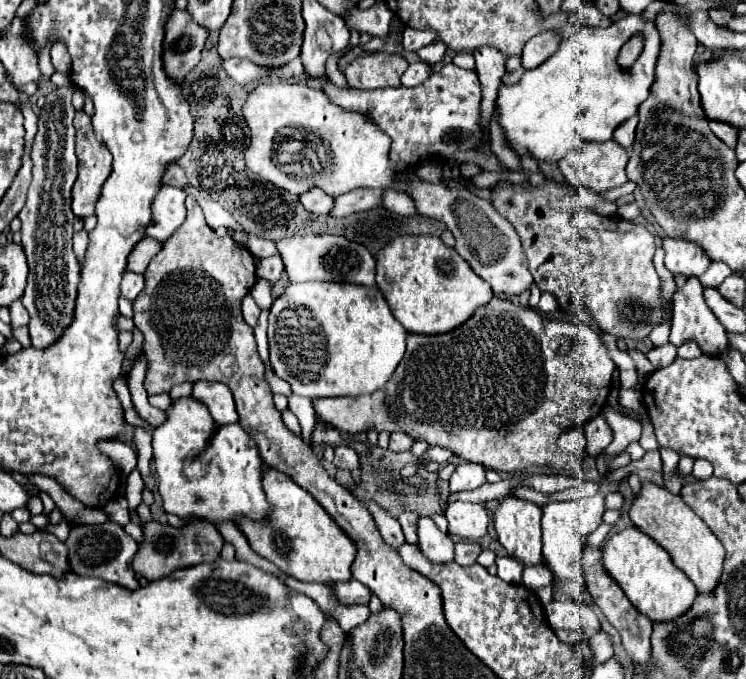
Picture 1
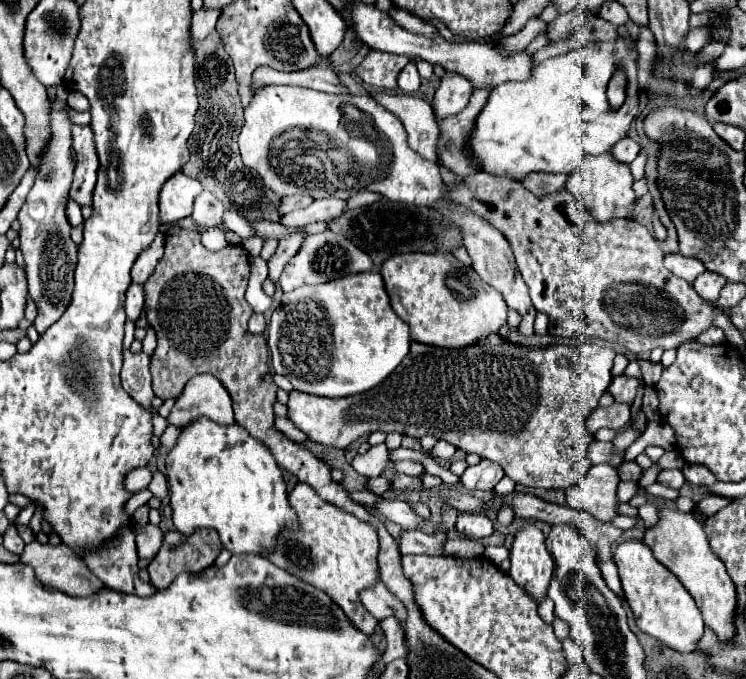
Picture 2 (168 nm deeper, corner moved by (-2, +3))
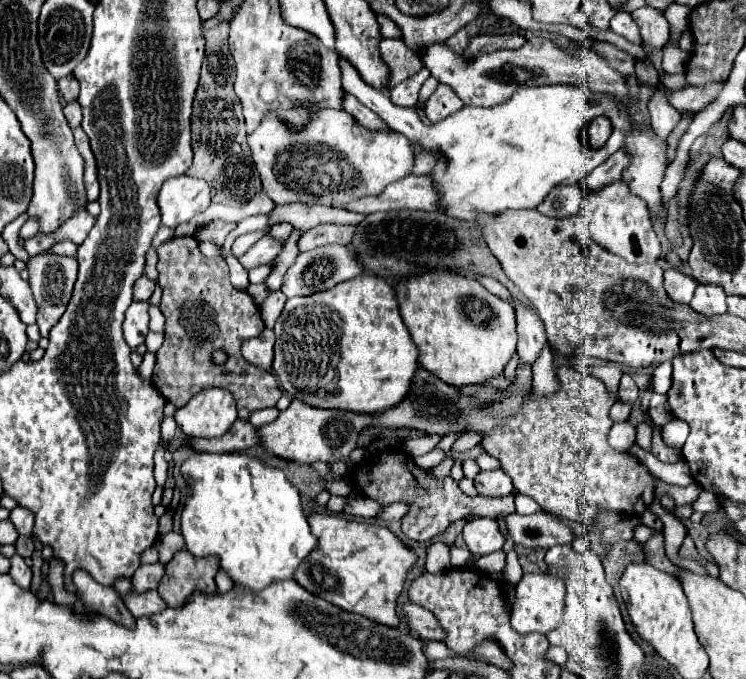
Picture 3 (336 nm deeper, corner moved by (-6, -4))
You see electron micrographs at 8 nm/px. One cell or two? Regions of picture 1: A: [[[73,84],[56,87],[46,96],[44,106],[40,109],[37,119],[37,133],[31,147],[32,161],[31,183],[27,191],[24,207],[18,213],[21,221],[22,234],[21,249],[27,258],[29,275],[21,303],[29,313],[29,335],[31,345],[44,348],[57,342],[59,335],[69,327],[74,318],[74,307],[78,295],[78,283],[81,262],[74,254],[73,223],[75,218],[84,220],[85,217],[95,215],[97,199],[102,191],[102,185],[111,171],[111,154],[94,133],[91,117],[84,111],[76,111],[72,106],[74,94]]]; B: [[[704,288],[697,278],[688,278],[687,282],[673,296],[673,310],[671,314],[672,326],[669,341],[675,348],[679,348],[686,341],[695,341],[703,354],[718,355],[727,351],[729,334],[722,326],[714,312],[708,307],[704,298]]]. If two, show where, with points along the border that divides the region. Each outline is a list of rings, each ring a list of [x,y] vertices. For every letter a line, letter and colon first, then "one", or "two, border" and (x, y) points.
A: two, border (77, 112), (72, 124), (78, 163), (70, 192), (70, 208), (75, 217)
B: one

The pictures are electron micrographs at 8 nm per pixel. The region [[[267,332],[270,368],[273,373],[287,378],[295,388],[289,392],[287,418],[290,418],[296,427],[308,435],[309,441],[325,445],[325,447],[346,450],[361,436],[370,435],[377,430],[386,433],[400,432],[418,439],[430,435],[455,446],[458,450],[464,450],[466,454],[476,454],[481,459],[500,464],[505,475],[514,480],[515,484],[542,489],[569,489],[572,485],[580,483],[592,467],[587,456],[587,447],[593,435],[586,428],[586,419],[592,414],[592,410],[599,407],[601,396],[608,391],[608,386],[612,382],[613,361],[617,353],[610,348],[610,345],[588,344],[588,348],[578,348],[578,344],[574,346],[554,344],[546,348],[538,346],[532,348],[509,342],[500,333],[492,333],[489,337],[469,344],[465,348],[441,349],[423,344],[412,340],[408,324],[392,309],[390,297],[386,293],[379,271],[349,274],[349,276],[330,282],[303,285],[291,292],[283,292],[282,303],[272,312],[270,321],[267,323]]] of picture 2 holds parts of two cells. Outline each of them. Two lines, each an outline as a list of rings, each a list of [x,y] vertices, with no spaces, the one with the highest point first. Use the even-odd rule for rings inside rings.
[[[379,271],[349,274],[330,282],[303,285],[283,292],[282,303],[267,323],[267,332],[273,373],[287,378],[300,392],[326,398],[353,396],[380,385],[408,355],[413,342],[408,324],[392,309]]]
[[[492,333],[485,339],[458,349],[441,349],[440,347],[413,340],[408,355],[402,359],[402,362],[394,369],[392,375],[388,376],[387,380],[382,381],[380,385],[371,388],[371,390],[344,398],[313,396],[313,394],[306,394],[296,389],[289,392],[287,418],[290,418],[296,424],[296,427],[308,435],[309,441],[341,450],[346,450],[361,436],[370,435],[377,430],[386,433],[400,432],[418,439],[427,435],[434,436],[437,440],[445,441],[447,444],[455,446],[458,450],[464,450],[466,454],[476,454],[481,459],[491,460],[500,464],[505,475],[514,480],[515,484],[532,486],[533,488],[565,490],[572,485],[580,483],[592,467],[587,456],[587,447],[591,439],[593,439],[593,435],[586,428],[586,419],[592,414],[592,410],[596,410],[599,407],[601,396],[608,391],[608,386],[610,386],[613,378],[612,367],[616,354],[614,349],[610,348],[610,345],[600,346],[600,344],[588,344],[588,348],[578,348],[578,344],[574,346],[554,344],[546,346],[546,348],[539,348],[538,346],[532,348],[509,342],[500,333]]]

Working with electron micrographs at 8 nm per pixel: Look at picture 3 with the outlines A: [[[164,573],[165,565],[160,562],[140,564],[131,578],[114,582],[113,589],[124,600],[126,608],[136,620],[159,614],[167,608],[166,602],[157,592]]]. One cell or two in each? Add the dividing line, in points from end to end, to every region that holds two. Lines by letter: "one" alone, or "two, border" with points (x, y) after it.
A: two, border (131, 578), (130, 589), (134, 593), (142, 593), (150, 589), (156, 590)

